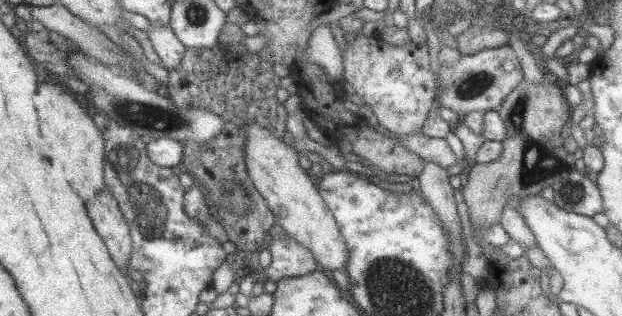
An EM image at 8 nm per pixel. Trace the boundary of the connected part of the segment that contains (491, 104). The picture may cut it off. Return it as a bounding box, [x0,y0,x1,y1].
[437,46,523,116]

